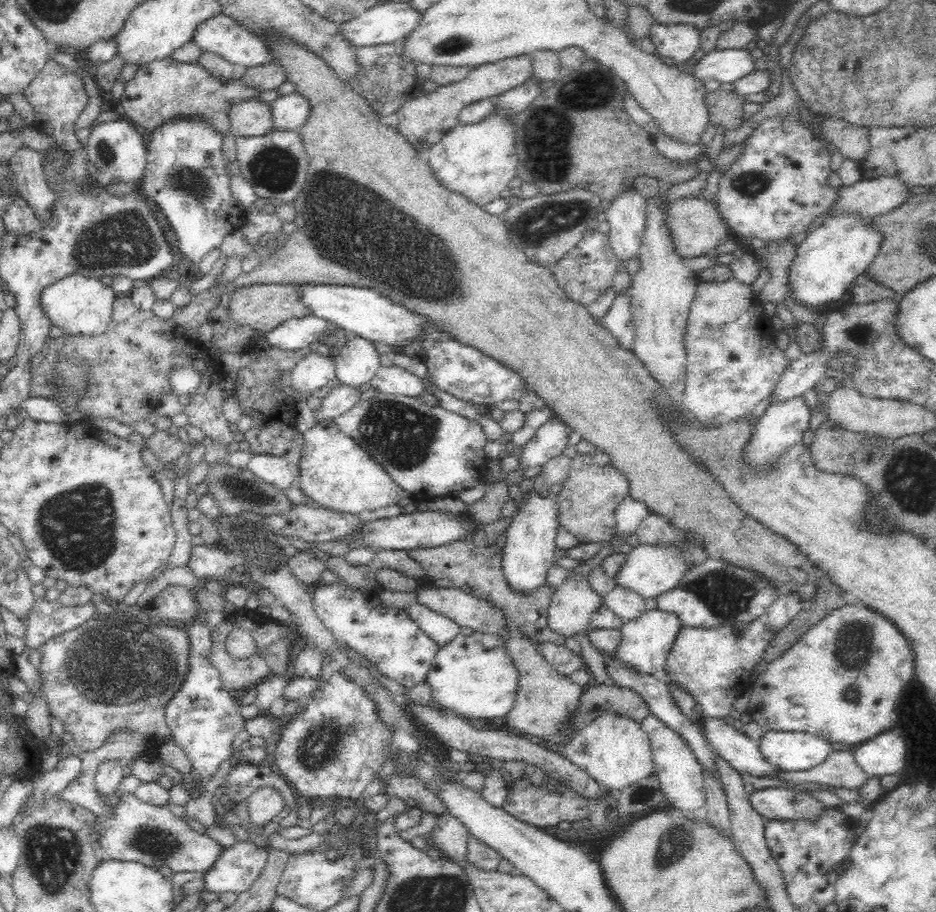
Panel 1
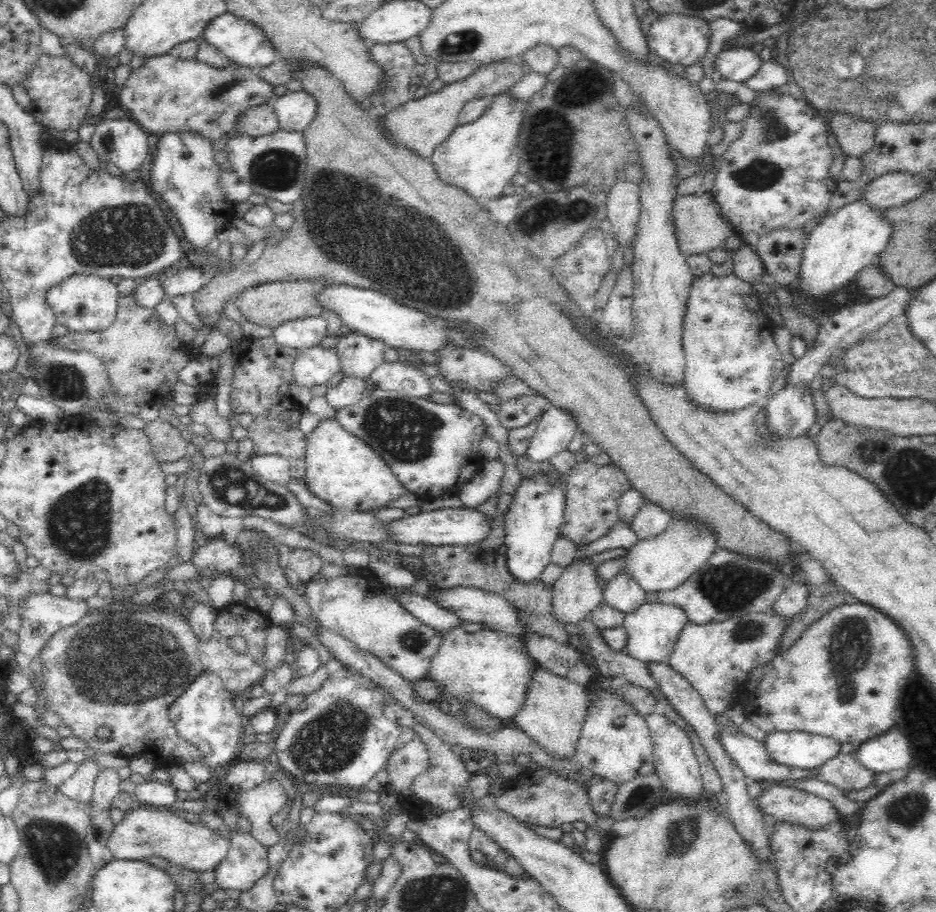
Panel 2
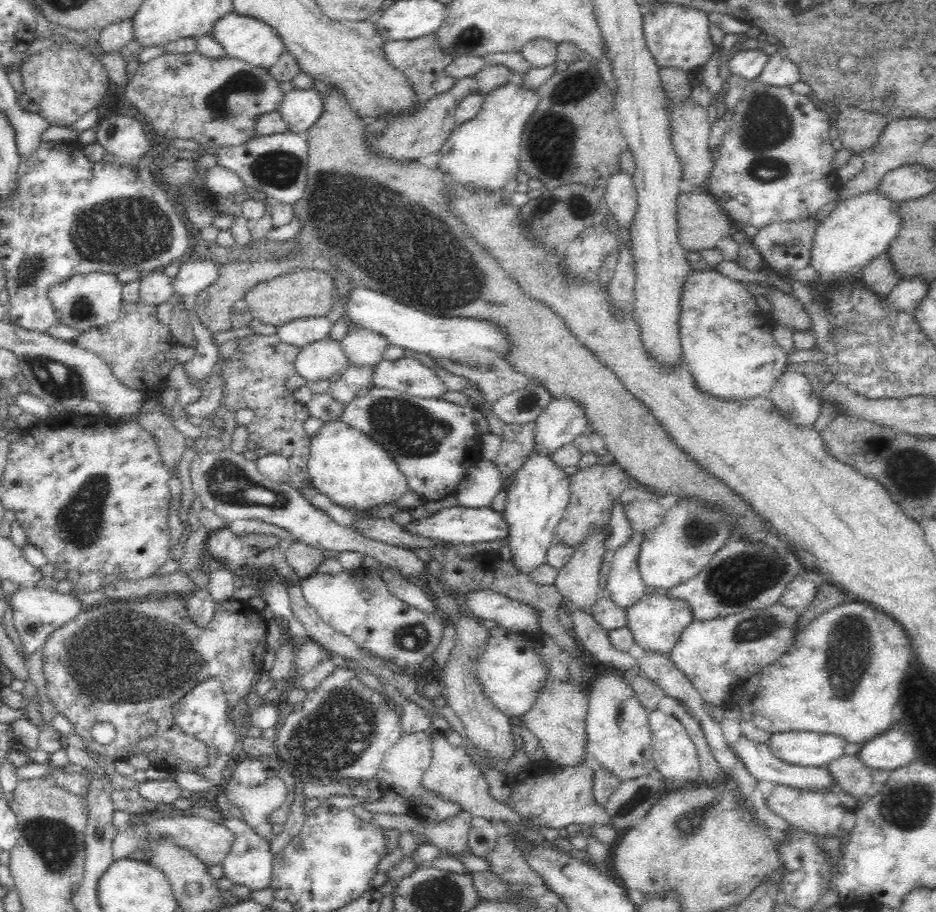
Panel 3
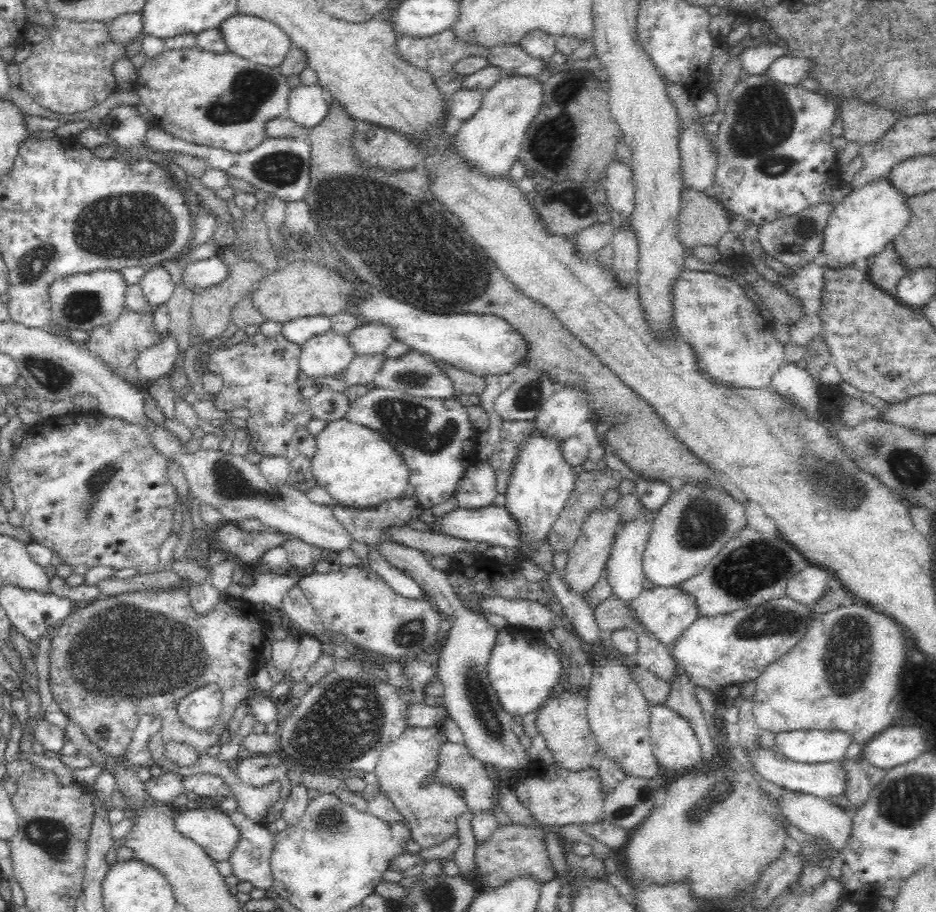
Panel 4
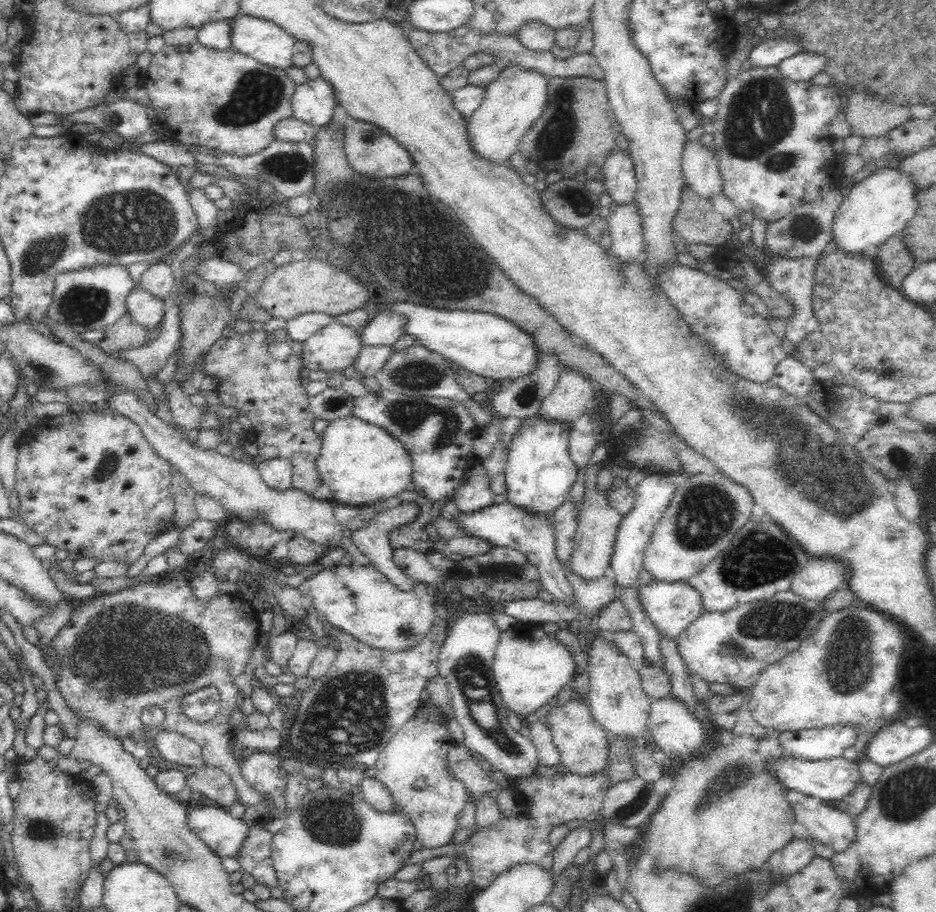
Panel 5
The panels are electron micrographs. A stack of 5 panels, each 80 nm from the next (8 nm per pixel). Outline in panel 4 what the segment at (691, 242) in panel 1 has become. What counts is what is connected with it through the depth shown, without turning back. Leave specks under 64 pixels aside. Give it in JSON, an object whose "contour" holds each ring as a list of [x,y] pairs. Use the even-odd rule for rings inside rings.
{"contour":[[[685,188],[680,196],[678,240],[684,248],[716,246],[725,232],[730,230],[730,216],[714,198],[702,192]]]}

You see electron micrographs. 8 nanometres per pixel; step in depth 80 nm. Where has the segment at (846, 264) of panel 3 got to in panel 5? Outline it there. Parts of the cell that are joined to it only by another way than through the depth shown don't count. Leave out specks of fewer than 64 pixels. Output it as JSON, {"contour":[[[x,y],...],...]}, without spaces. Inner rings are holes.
{"contour":[[[888,167],[877,171],[861,183],[854,184],[834,214],[830,242],[842,251],[856,255],[870,246],[881,247],[890,237],[902,232],[916,214],[918,203],[914,194],[918,190],[912,179],[896,168]]]}

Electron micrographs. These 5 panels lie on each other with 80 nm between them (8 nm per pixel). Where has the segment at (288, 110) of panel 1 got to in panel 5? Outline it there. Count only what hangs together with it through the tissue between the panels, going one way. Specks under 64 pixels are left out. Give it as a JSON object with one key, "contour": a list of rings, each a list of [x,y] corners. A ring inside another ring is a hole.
{"contour":[[[319,76],[296,86],[290,104],[296,120],[322,127],[332,119],[337,102],[330,83]]]}

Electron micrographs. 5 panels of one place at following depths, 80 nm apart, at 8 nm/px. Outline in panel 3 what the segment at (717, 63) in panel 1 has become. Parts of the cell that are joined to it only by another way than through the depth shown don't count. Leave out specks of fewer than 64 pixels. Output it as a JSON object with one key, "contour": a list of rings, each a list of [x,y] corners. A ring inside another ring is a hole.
{"contour":[[[762,48],[740,50],[740,52],[726,52],[728,60],[726,66],[731,75],[744,78],[747,82],[752,82],[760,76],[764,64],[768,62],[768,55]]]}

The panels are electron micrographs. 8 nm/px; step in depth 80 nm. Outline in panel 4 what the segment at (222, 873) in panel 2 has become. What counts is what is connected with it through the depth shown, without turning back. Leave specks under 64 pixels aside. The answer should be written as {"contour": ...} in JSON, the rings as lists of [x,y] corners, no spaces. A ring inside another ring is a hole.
{"contour":[[[238,811],[228,814],[230,821],[238,827],[240,838],[236,848],[232,854],[228,856],[228,862],[231,865],[231,874],[234,875],[239,882],[246,881],[254,886],[254,889],[267,890],[273,886],[273,873],[271,872],[271,856],[274,846],[274,834],[267,826],[256,825],[246,818],[244,813]]]}

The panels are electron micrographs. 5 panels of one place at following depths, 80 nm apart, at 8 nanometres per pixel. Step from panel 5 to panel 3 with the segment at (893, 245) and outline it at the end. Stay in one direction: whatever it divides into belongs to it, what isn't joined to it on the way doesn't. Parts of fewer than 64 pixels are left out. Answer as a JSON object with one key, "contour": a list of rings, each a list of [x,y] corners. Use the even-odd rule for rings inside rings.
{"contour":[[[886,252],[879,254],[865,267],[860,268],[857,276],[862,285],[882,297],[886,296],[900,281]]]}

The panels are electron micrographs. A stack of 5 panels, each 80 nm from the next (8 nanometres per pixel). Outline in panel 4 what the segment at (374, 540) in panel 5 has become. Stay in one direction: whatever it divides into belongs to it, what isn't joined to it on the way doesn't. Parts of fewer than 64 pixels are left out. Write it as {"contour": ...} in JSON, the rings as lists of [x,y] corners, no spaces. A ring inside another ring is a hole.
{"contour":[[[368,545],[368,548],[369,560],[366,564],[377,572],[386,581],[386,584],[394,589],[394,592],[398,592],[398,595],[407,599],[426,599],[422,587],[392,563],[386,561],[384,556],[376,551],[376,545]]]}

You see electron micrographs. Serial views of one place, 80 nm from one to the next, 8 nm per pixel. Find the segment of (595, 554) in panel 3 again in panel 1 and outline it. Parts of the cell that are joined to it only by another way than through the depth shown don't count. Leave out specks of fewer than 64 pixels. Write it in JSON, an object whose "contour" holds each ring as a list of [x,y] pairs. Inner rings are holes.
{"contour":[[[587,577],[567,578],[552,593],[548,627],[566,638],[577,638],[590,627],[592,615],[600,606],[600,595],[592,590],[586,580]]]}

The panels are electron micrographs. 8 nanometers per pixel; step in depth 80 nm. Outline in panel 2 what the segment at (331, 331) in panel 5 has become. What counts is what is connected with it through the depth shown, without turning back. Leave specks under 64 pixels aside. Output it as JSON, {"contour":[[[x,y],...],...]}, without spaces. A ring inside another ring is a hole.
{"contour":[[[316,345],[300,351],[293,364],[295,385],[319,386],[335,382],[339,378],[340,363],[335,349],[324,349]]]}

